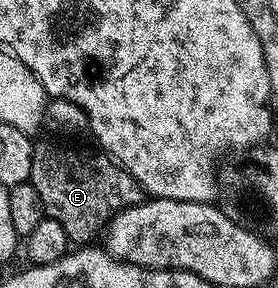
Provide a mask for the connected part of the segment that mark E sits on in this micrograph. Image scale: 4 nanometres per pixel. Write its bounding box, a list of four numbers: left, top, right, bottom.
[32,139,142,245]

